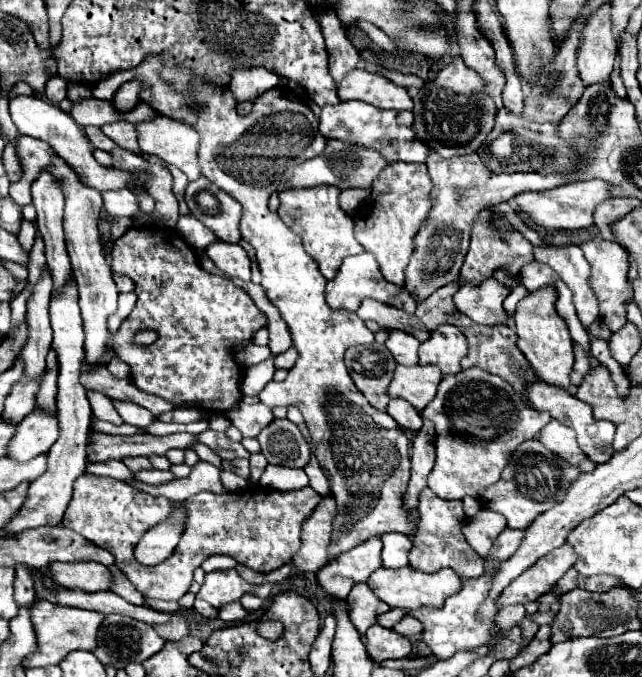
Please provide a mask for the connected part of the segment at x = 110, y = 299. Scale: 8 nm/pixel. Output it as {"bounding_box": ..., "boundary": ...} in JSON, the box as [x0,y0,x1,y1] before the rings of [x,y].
{"bounding_box":[47,156,117,366],"boundary":[[[57,156],[53,158],[53,164],[47,168],[51,174],[63,180],[63,192],[65,192],[65,218],[63,218],[63,228],[65,228],[65,242],[67,242],[67,252],[71,258],[71,268],[79,284],[79,306],[83,314],[83,328],[85,328],[85,362],[89,366],[103,366],[99,360],[105,356],[105,346],[109,338],[109,328],[107,320],[109,316],[117,310],[117,284],[111,276],[111,268],[105,260],[101,242],[99,242],[99,230],[97,230],[97,214],[103,206],[101,194],[89,186],[85,186],[77,174],[65,162]]]}

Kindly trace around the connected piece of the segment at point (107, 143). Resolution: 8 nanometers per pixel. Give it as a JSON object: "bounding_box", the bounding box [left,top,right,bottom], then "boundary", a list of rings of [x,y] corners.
{"bounding_box":[83,126,117,152],"boundary":[[[85,126],[83,130],[85,130],[85,136],[89,138],[89,142],[91,142],[95,148],[99,148],[99,150],[111,152],[111,150],[117,146],[117,144],[115,144],[111,138],[107,138],[97,126]]]}

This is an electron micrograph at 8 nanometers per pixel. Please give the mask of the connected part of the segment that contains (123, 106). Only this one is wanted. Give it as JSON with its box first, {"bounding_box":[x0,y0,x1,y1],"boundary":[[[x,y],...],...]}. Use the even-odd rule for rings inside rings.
{"bounding_box":[111,82,141,114],"boundary":[[[125,82],[117,90],[117,94],[115,94],[111,104],[113,104],[113,108],[117,112],[123,112],[123,114],[131,112],[139,102],[139,94],[141,94],[141,82]]]}

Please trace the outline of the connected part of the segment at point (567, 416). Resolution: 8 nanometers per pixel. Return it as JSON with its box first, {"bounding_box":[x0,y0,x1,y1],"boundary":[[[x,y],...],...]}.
{"bounding_box":[523,382,615,464],"boundary":[[[533,382],[529,384],[525,390],[523,390],[523,396],[525,400],[535,408],[535,410],[545,410],[549,412],[553,418],[565,422],[569,428],[573,428],[577,432],[577,442],[581,446],[581,450],[593,458],[593,462],[601,464],[601,462],[607,462],[611,456],[613,456],[613,434],[615,434],[615,426],[611,422],[597,422],[591,414],[591,406],[587,406],[585,402],[577,400],[575,396],[571,396],[569,392],[565,390],[557,390],[545,382]]]}

